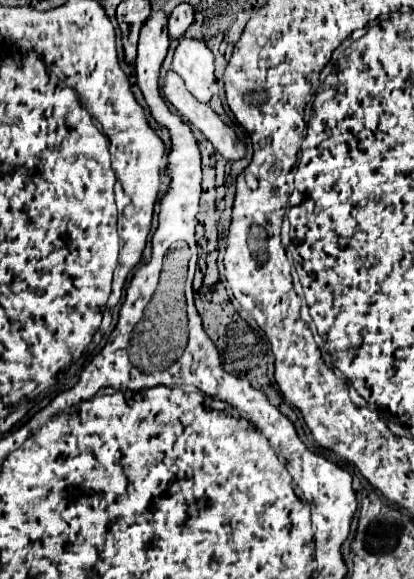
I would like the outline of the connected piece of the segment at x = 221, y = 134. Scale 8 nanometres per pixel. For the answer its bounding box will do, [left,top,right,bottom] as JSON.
[162,70,244,160]

